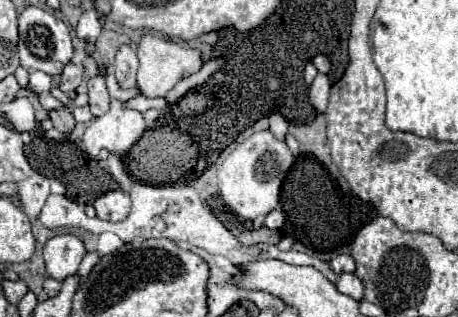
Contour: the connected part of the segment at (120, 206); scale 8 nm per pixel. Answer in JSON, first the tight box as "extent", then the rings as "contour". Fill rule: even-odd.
{"extent":[93,189,131,221],"contour":[[[115,189],[109,193],[103,193],[95,203],[93,203],[97,217],[105,221],[123,221],[129,215],[131,209],[131,195]]]}

